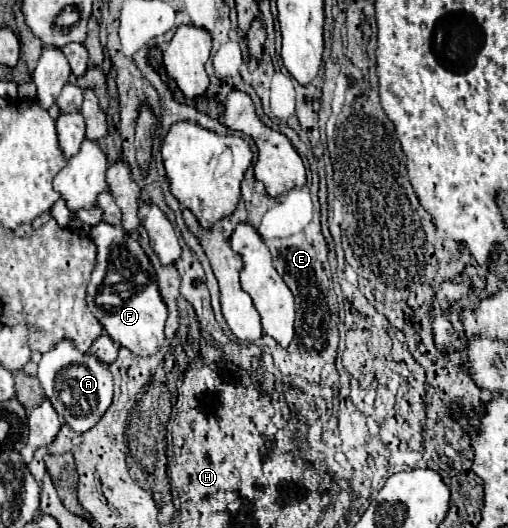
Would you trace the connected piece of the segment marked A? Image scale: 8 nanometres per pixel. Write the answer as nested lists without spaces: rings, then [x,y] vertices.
[[[60,341],[54,349],[42,355],[36,373],[44,397],[52,403],[54,411],[60,415],[60,423],[68,423],[74,433],[90,431],[112,403],[112,375],[108,365],[98,363],[92,355],[82,355],[74,343]]]

